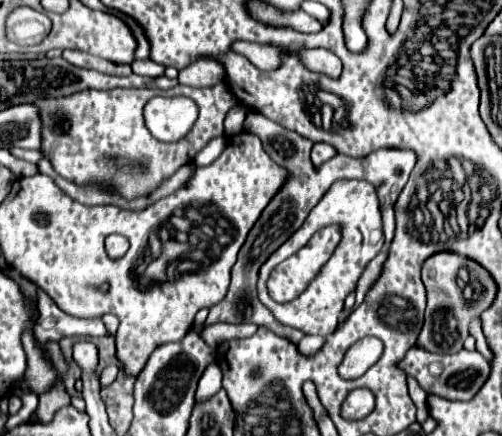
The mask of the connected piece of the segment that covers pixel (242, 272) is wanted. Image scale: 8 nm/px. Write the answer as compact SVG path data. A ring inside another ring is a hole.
M250 113L246 117L244 131L250 131L262 139L264 151L272 157L272 161L276 161L280 167L288 169L288 179L282 185L282 191L278 191L278 195L274 195L274 199L262 211L260 219L250 229L248 239L238 253L238 261L232 267L230 289L220 303L210 307L210 315L206 319L206 325L216 323L216 321L228 321L228 323L250 321L250 323L264 325L264 327L272 329L272 327L276 327L276 319L274 319L274 315L270 315L270 311L266 311L266 307L262 307L262 303L256 297L256 279L258 279L260 265L304 223L304 219L308 217L312 207L322 199L322 195L338 179L362 179L362 181L368 181L374 185L378 199L380 199L385 237L384 247L388 248L395 234L394 203L408 181L408 175L416 163L416 155L414 155L414 151L408 151L408 149L378 149L378 151L374 151L362 159L354 159L354 157L346 157L346 155L334 155L332 159L328 159L320 167L314 167L310 161L312 143L308 143L306 137L300 137L298 133L292 133L292 131L280 127L278 123L266 119L264 115Z

